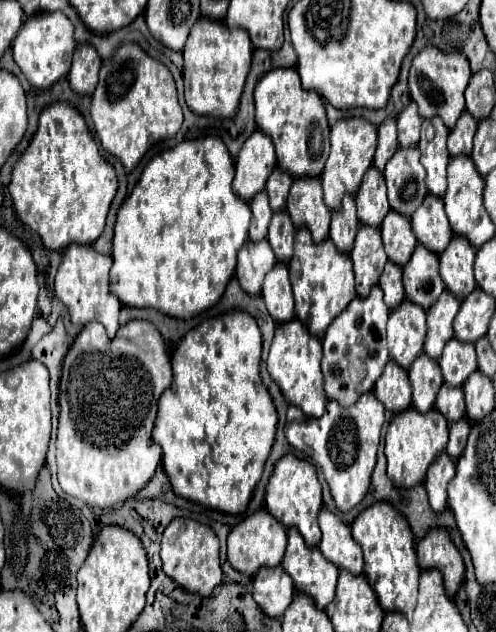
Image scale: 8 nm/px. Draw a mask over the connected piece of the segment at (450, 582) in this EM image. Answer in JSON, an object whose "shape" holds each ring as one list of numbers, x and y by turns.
{"shape":[[430,529,424,539,416,543,418,567,420,569,438,569,444,575,444,587,450,599,464,581,464,563,460,551,454,547,448,531]]}

